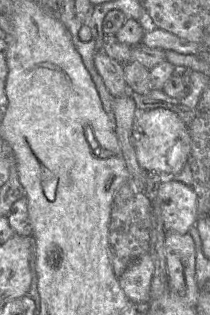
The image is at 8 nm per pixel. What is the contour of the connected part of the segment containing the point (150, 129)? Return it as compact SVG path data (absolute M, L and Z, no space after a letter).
M165 108L136 110L132 139L138 164L149 173L169 177L179 173L188 162L191 149L189 129L180 116L171 110Z

